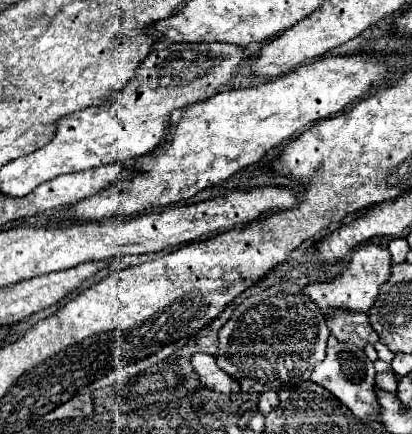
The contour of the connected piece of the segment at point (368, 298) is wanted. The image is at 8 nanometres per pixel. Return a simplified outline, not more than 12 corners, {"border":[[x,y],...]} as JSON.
{"border":[[377,244],[353,252],[331,282],[307,294],[323,310],[369,312],[391,276],[391,256]]}

